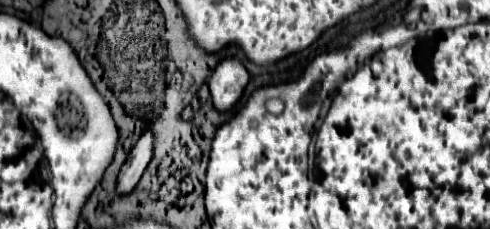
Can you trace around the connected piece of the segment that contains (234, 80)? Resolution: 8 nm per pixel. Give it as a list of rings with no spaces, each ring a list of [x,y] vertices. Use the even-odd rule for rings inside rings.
[[[230,56],[220,60],[208,82],[216,110],[228,110],[230,106],[234,106],[240,100],[248,80],[250,74],[240,58]]]

